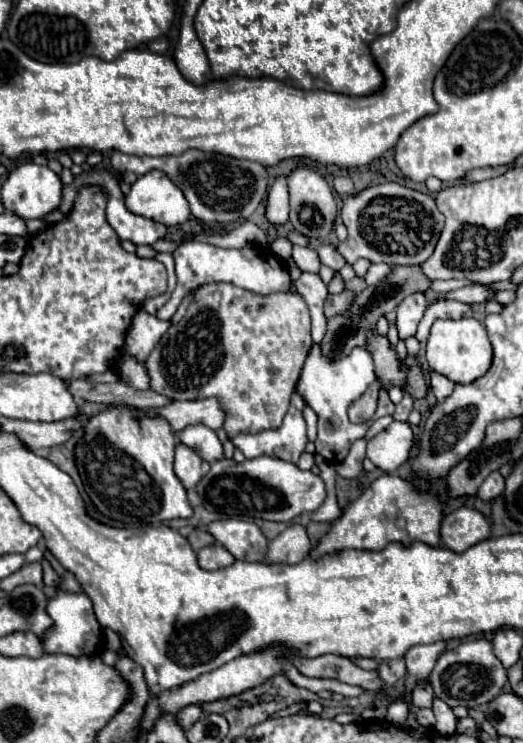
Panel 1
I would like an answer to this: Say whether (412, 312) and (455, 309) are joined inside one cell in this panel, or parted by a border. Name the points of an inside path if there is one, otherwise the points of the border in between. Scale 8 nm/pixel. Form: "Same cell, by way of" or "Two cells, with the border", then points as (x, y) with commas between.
Two cells, with the border (414, 336), (430, 304)

